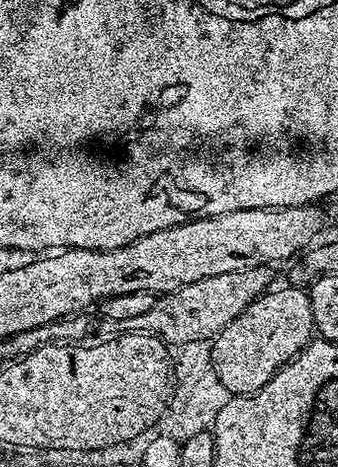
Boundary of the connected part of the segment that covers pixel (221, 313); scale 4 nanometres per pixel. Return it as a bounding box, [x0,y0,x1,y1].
[118,266,273,348]

